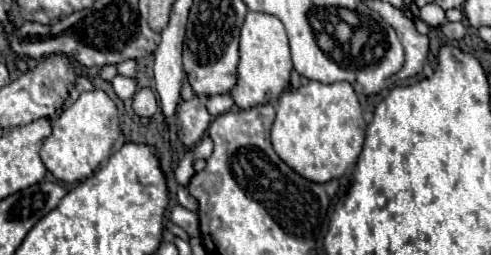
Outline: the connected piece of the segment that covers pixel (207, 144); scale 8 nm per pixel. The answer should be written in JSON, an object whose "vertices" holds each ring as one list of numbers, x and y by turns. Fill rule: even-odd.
{"vertices":[[207,135,193,147,193,155,197,159,207,159,211,155,211,151,213,151,213,141]]}

